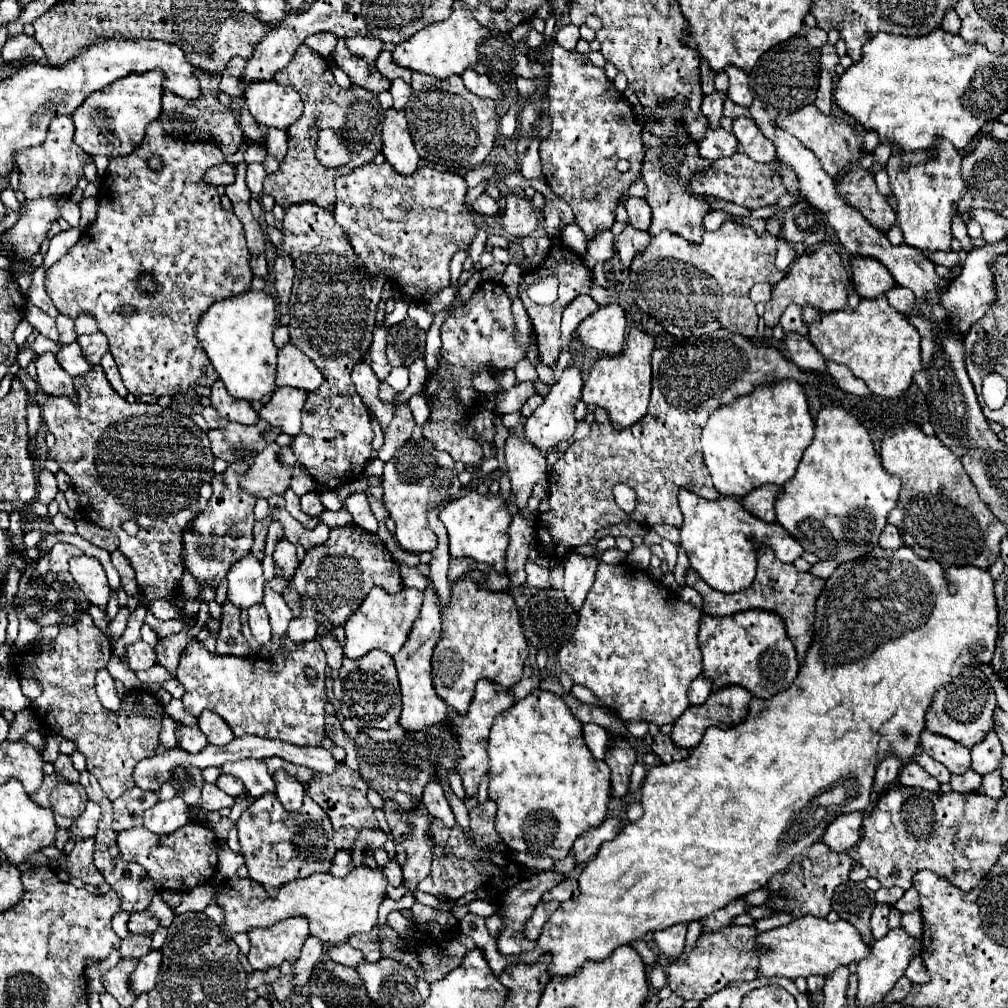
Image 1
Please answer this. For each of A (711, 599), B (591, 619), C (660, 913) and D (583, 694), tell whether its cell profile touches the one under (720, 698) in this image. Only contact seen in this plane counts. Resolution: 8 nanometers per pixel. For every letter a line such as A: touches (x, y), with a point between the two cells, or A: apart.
A: apart
B: touches (681, 714)
C: touches (724, 726)
D: apart

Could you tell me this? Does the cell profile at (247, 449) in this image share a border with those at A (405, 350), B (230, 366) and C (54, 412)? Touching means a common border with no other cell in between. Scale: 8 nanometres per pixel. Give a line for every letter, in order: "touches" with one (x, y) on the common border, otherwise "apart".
A: apart
B: apart
C: touches (210, 445)

